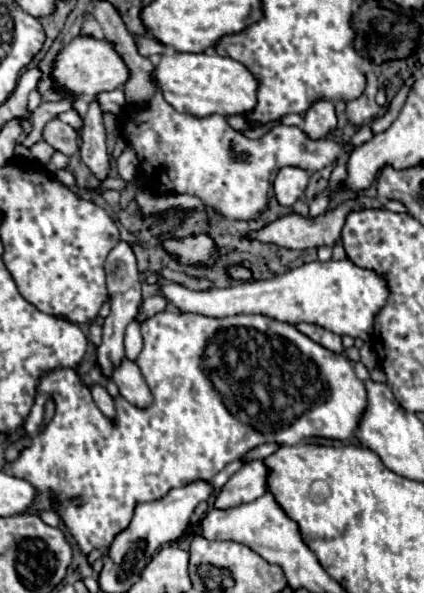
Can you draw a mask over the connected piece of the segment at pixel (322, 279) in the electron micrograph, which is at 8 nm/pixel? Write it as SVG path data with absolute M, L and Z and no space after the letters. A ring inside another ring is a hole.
M313 261L301 267L289 269L267 281L247 281L227 289L193 291L177 283L161 285L159 295L165 297L181 313L197 313L205 317L229 317L237 313L259 313L285 323L313 323L323 329L331 329L337 335L349 335L353 339L367 341L373 333L373 317L387 301L385 281L369 269L343 261Z

